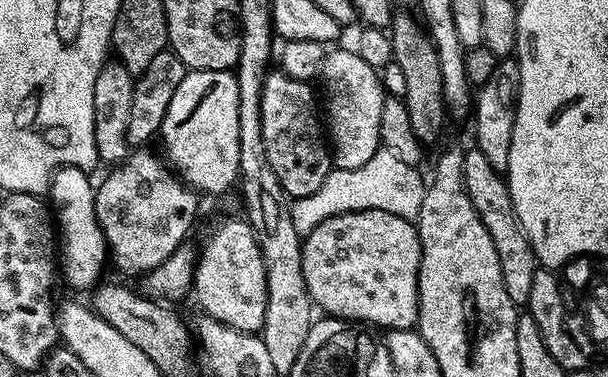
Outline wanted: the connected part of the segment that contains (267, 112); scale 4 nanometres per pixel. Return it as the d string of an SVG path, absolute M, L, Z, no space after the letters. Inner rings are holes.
M269 72L265 75L265 83L261 89L261 132L263 148L267 152L267 160L271 164L271 172L279 180L282 191L290 199L311 196L327 180L331 169L331 146L323 129L323 114L319 109L319 98L313 95L309 82L300 82L282 72Z

